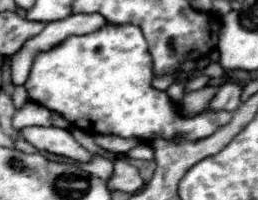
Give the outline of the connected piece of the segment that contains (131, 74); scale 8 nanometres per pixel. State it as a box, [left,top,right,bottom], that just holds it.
[23,23,231,143]

